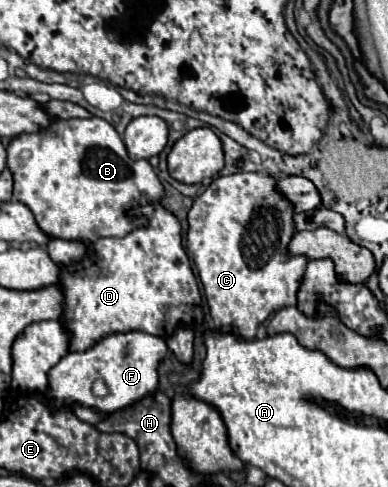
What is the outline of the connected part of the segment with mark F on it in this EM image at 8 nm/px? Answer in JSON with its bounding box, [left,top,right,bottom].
[48,331,168,413]

